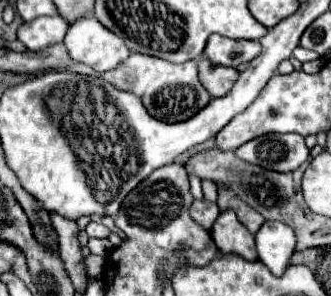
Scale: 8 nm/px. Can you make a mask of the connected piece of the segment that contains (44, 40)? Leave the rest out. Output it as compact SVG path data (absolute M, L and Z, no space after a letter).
M41 16L41 18L35 18L31 22L23 22L19 26L19 30L17 30L17 38L27 46L27 50L41 50L43 46L51 46L51 44L57 44L57 42L63 42L67 26L69 24L61 16Z

